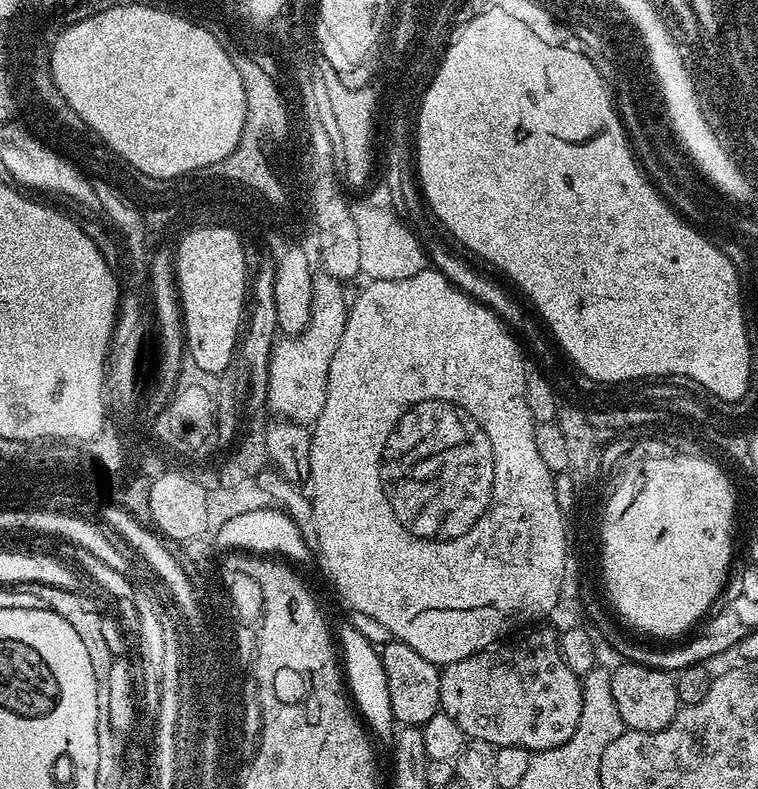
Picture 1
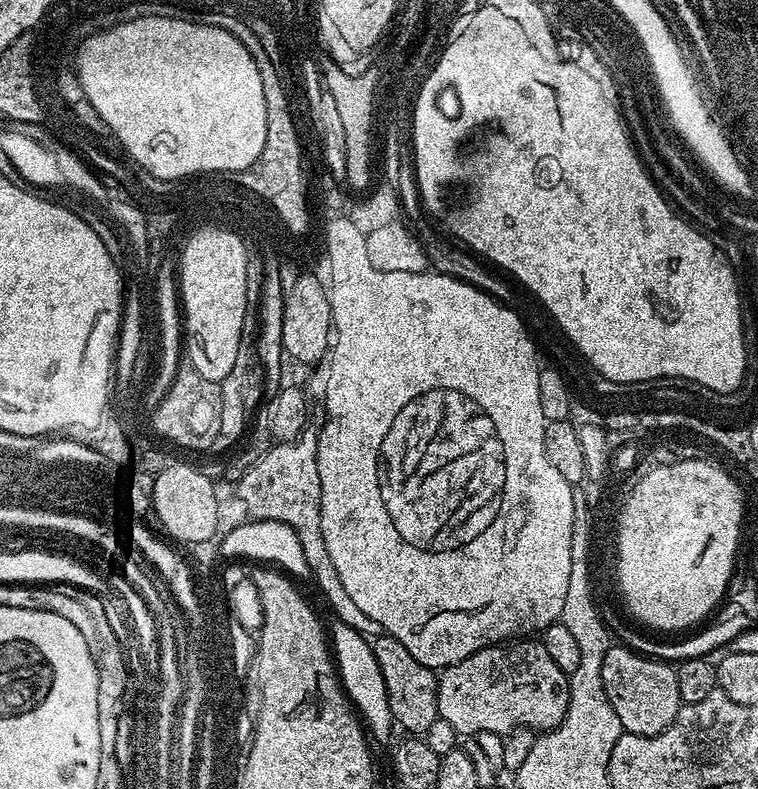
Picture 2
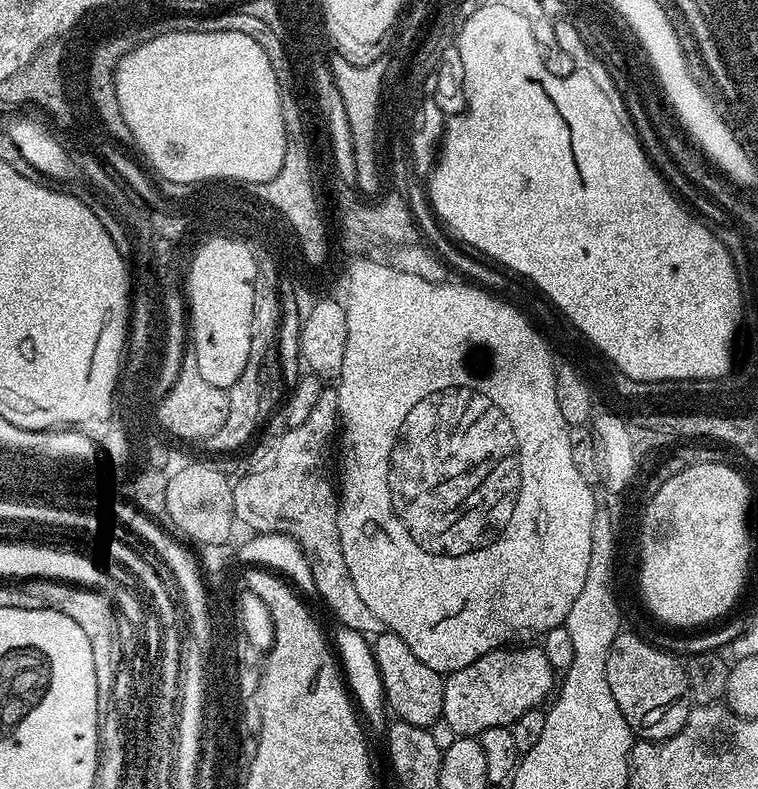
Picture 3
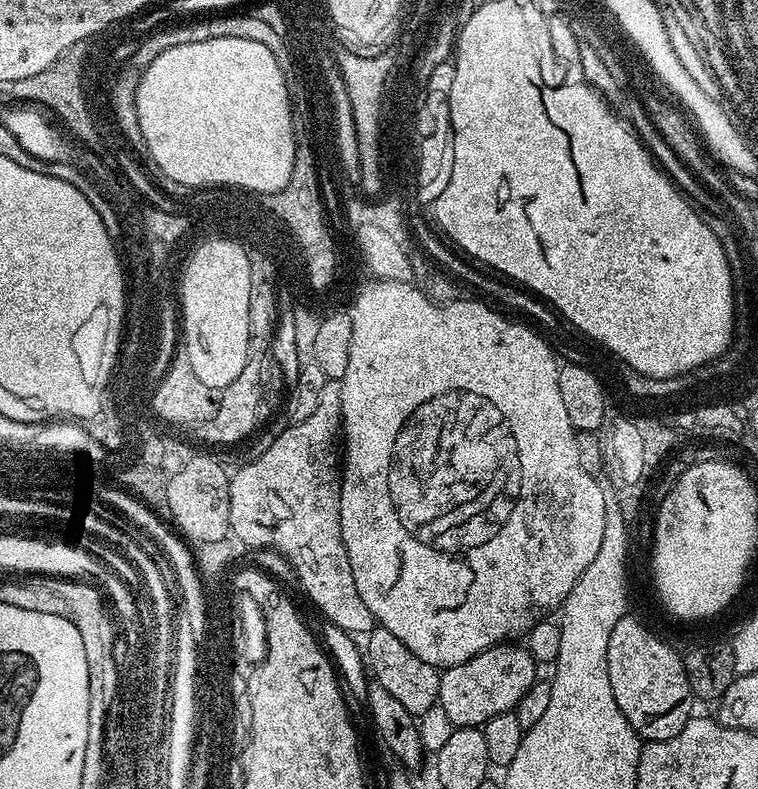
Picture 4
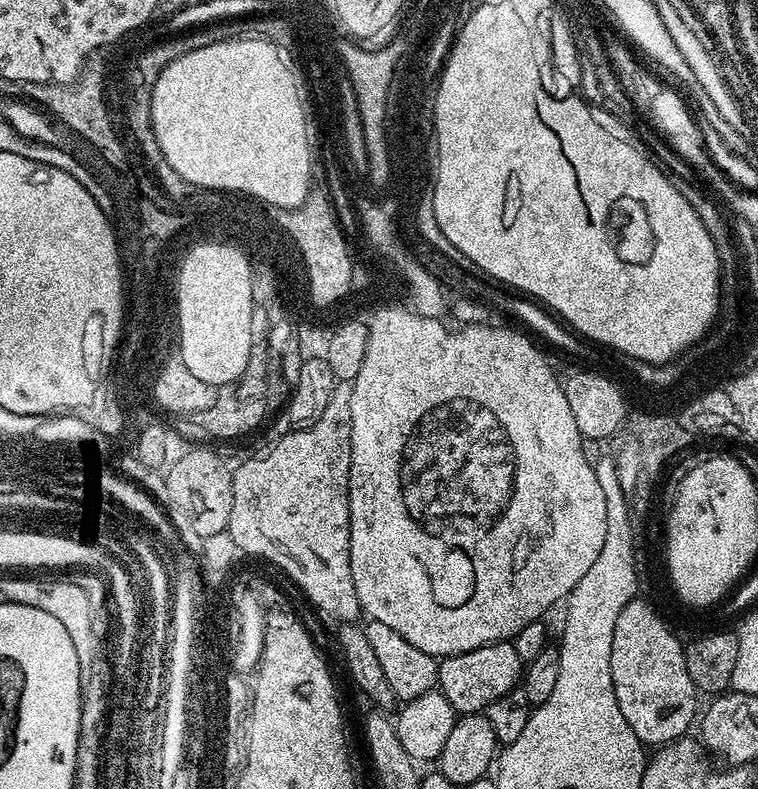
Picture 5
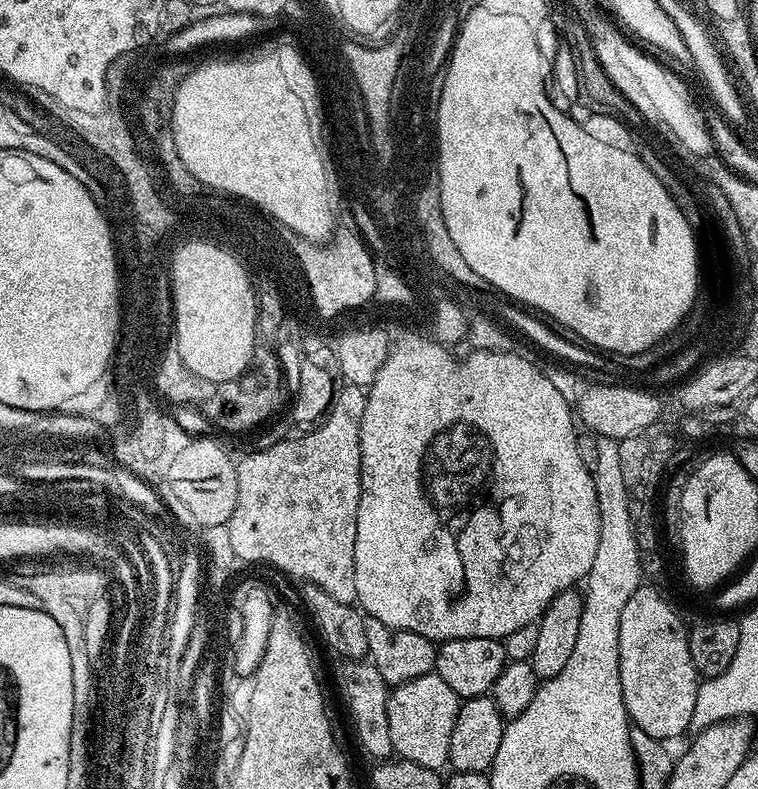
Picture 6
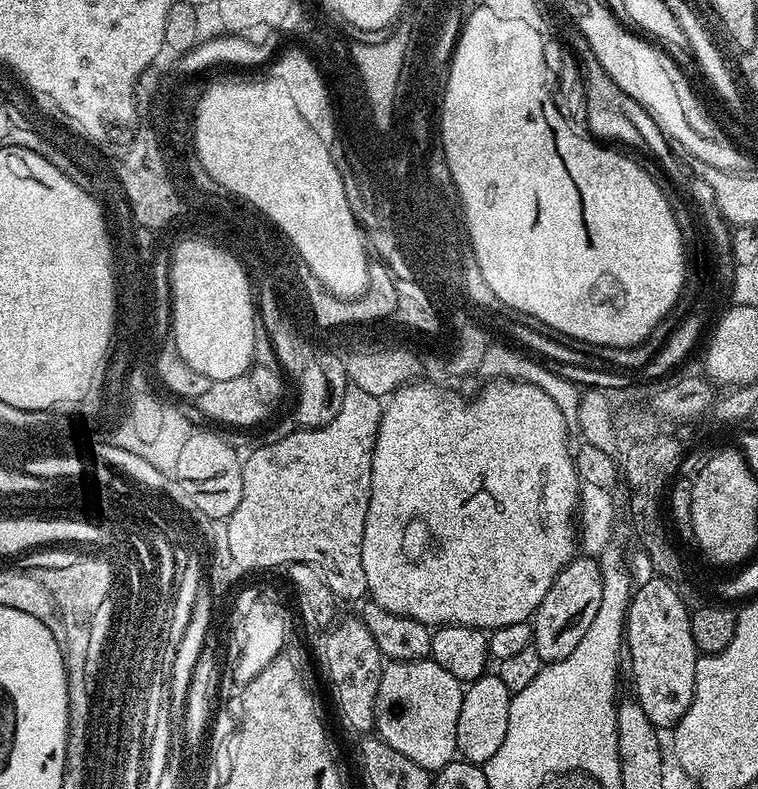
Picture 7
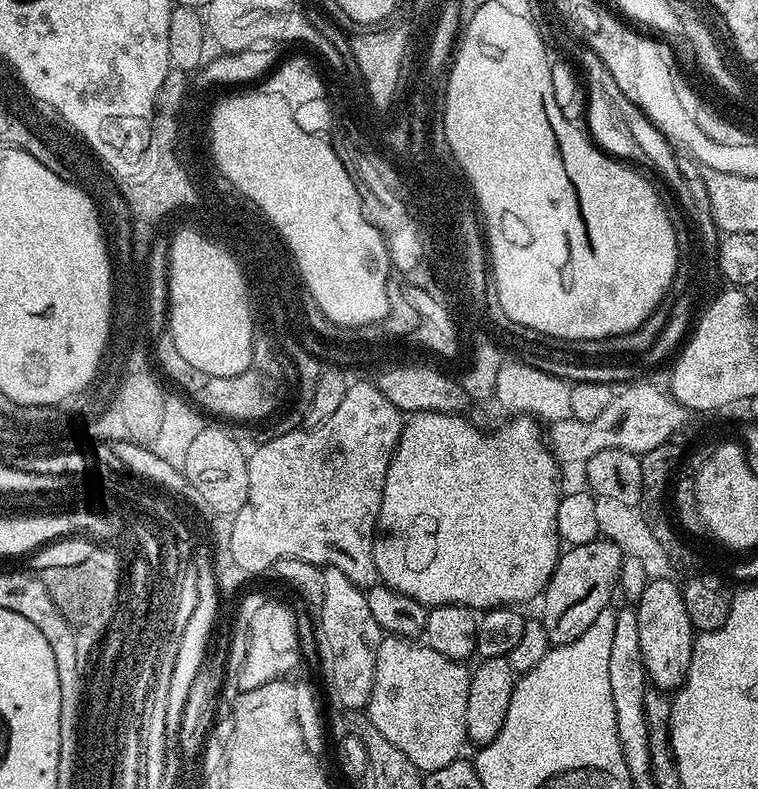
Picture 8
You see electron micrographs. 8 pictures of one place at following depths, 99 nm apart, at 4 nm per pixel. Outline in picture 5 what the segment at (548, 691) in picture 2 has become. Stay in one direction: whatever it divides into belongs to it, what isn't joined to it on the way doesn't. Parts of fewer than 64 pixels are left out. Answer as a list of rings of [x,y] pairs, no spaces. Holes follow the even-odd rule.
[[[510,642],[487,644],[478,650],[443,657],[439,666],[438,691],[458,714],[483,713],[494,698],[513,691],[522,680],[522,662]]]

